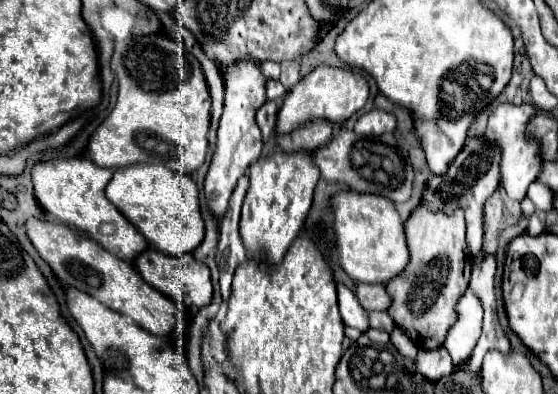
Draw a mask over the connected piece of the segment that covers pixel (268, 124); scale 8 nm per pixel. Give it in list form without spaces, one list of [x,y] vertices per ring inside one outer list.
[[[266,101],[264,103],[264,107],[260,107],[258,109],[258,113],[256,113],[256,123],[258,123],[258,127],[260,127],[260,131],[266,135],[266,137],[270,137],[272,135],[272,129],[274,129],[274,115],[272,115],[272,111],[276,111],[278,107],[276,107],[276,103],[270,103],[270,101]]]

